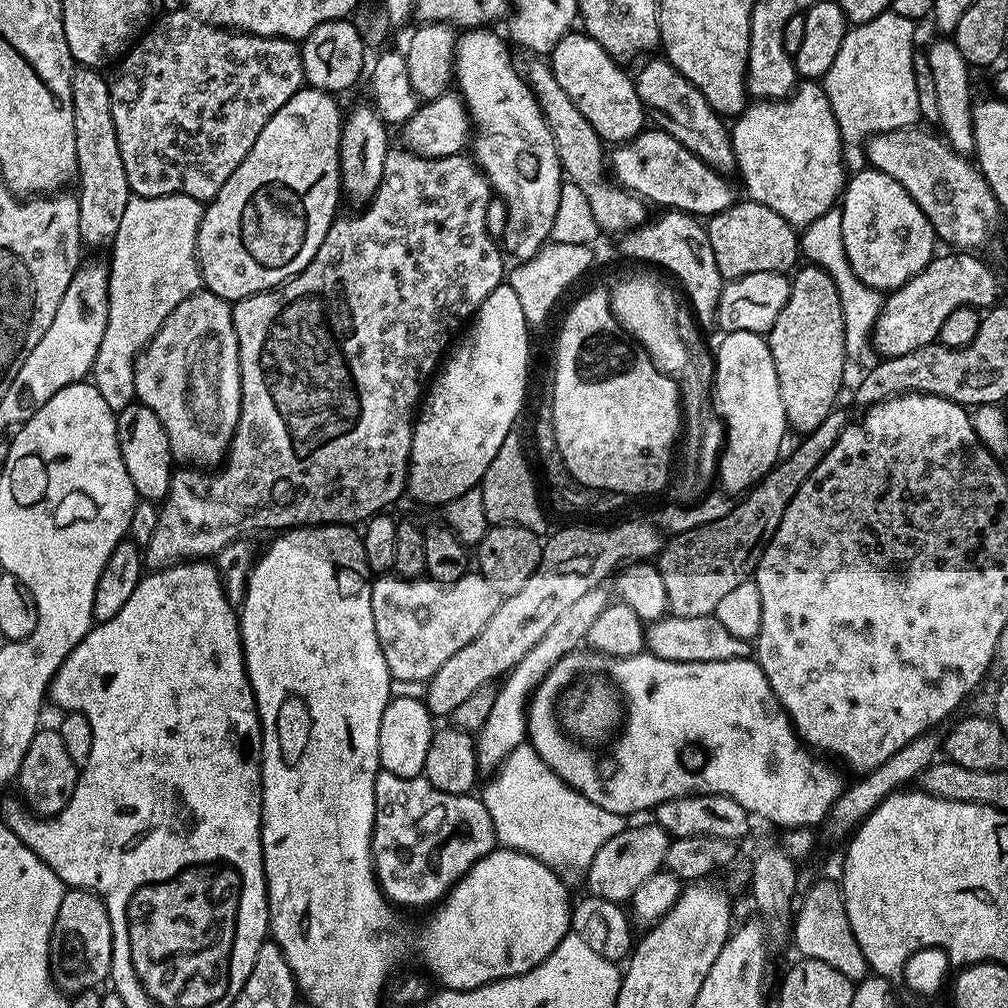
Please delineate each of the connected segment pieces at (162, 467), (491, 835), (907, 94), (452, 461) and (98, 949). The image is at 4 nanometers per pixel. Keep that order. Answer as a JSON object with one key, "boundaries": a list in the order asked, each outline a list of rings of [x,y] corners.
{"boundaries":[[[[142,403],[128,404],[116,413],[116,433],[122,462],[126,462],[126,470],[130,474],[130,482],[134,482],[137,497],[153,502],[163,501],[168,494],[168,484],[172,480],[174,461],[166,430],[162,430],[162,422],[158,422],[158,414],[154,414],[154,410]]],[[[383,770],[377,772],[376,781],[374,782],[374,806],[376,807],[376,813],[372,823],[372,859],[376,870],[376,880],[380,884],[380,891],[384,893],[384,897],[401,909],[404,907],[425,908],[425,910],[428,910],[439,904],[447,896],[449,890],[461,880],[464,873],[470,871],[484,855],[492,851],[498,844],[494,822],[490,822],[490,814],[479,795],[459,796],[458,794],[446,794],[442,790],[430,786],[430,782],[425,780],[423,775],[414,778],[398,778],[398,774],[390,774]]],[[[894,11],[878,14],[870,22],[849,27],[842,38],[842,47],[834,58],[830,70],[822,78],[822,85],[833,116],[840,128],[840,136],[845,145],[867,141],[869,136],[877,136],[890,130],[913,127],[921,119],[918,110],[918,90],[914,86],[914,60],[912,54],[916,40],[917,21],[902,18]]],[[[506,282],[486,294],[486,302],[482,302],[467,328],[459,337],[460,345],[447,353],[446,359],[431,377],[414,420],[406,492],[409,497],[412,495],[424,504],[447,506],[451,500],[457,500],[466,494],[466,490],[477,487],[483,481],[490,462],[494,462],[494,454],[498,454],[502,442],[513,435],[515,428],[512,427],[524,408],[524,395],[528,392],[530,325],[522,314],[517,295]]],[[[85,888],[65,891],[50,938],[48,969],[52,982],[65,994],[95,989],[109,979],[112,970],[112,927],[103,900]]]]}

